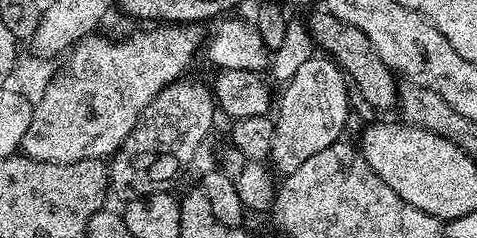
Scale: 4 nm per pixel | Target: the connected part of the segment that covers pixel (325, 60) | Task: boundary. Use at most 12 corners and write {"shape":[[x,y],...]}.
{"shape":[[316,55],[282,86],[270,164],[344,136],[344,72]]}

